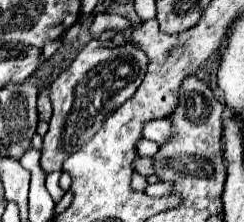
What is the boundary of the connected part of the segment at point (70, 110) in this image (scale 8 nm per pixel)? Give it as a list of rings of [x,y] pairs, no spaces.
[[[89,41],[77,55],[73,65],[63,71],[51,87],[53,115],[49,131],[43,137],[41,169],[45,175],[63,169],[63,161],[77,153],[99,129],[107,113],[127,101],[147,71],[147,57],[133,45],[103,47],[99,41]]]

